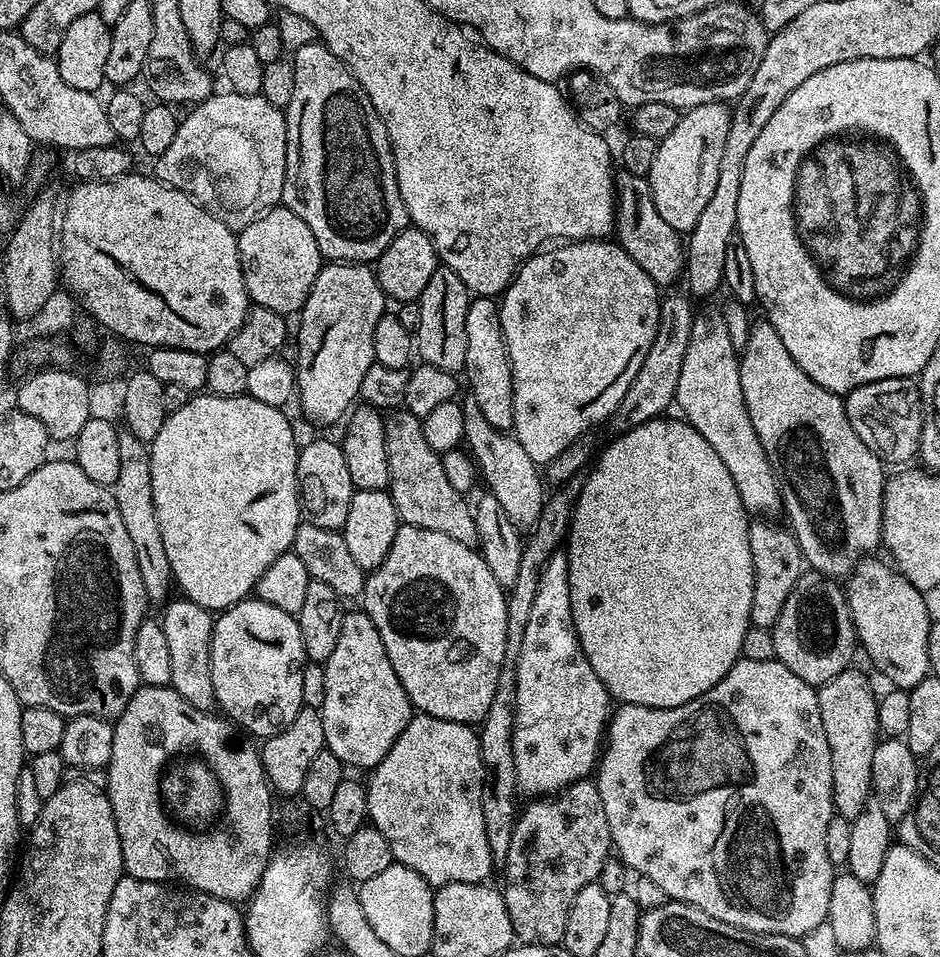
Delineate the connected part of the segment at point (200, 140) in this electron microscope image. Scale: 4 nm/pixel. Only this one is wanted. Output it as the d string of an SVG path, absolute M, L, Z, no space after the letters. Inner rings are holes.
M224 90L221 96L209 96L189 112L192 113L179 121L174 142L170 142L166 154L155 161L155 179L169 184L174 190L182 190L211 216L218 218L218 222L239 234L265 212L281 203L283 183L286 182L287 168L290 165L285 113L262 95L247 96L231 90Z

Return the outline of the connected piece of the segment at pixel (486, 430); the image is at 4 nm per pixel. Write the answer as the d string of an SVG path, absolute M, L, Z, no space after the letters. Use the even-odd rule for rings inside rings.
M471 394L464 396L462 407L465 416L466 448L475 460L483 482L485 480L488 483L487 491L494 498L498 498L498 503L506 509L506 515L510 518L510 522L514 522L516 528L521 530L535 528L546 503L545 481L542 479L541 469L532 461L530 454L522 450L515 435L490 426L490 422L486 422L482 410L478 410L478 402L474 402ZM540 476L542 481L540 481Z

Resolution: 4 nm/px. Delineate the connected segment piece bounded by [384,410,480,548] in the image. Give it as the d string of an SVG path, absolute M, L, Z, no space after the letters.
M392 410L384 420L386 458L389 460L389 478L387 491L390 493L393 506L399 519L410 526L418 526L426 530L434 530L438 534L446 534L454 538L454 542L462 542L462 546L476 548L480 542L476 513L471 503L467 504L465 493L454 490L443 470L441 453L431 449L423 433L422 419L407 410Z

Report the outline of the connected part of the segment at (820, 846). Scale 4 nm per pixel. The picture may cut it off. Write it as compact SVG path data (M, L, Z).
M743 658L737 660L736 664L714 685L710 690L706 690L706 694L702 694L698 698L694 698L690 702L686 702L682 706L674 706L673 708L647 708L646 706L638 706L637 704L620 704L619 707L611 713L610 723L606 728L606 746L612 749L609 752L607 748L603 749L602 754L608 760L599 757L598 768L604 771L604 793L602 793L602 810L608 808L606 813L606 822L612 820L612 825L608 827L610 834L616 832L615 838L612 839L611 847L614 849L615 855L622 859L628 856L623 863L629 869L635 871L635 875L650 878L655 885L660 886L665 891L667 899L672 902L681 904L689 904L698 910L702 910L706 914L710 914L710 918L718 918L718 922L726 922L730 926L738 926L747 932L761 932L762 934L774 934L775 936L795 936L803 938L808 931L814 930L820 923L828 919L828 907L831 900L832 879L834 877L834 869L832 870L832 856L828 853L828 827L834 821L834 809L832 806L832 767L830 766L830 742L826 742L826 730L822 730L822 713L818 710L818 698L816 697L816 688L813 685L802 682L802 678L798 678L798 674L794 674L794 670L790 670L780 660L767 660L766 662L750 662Z

